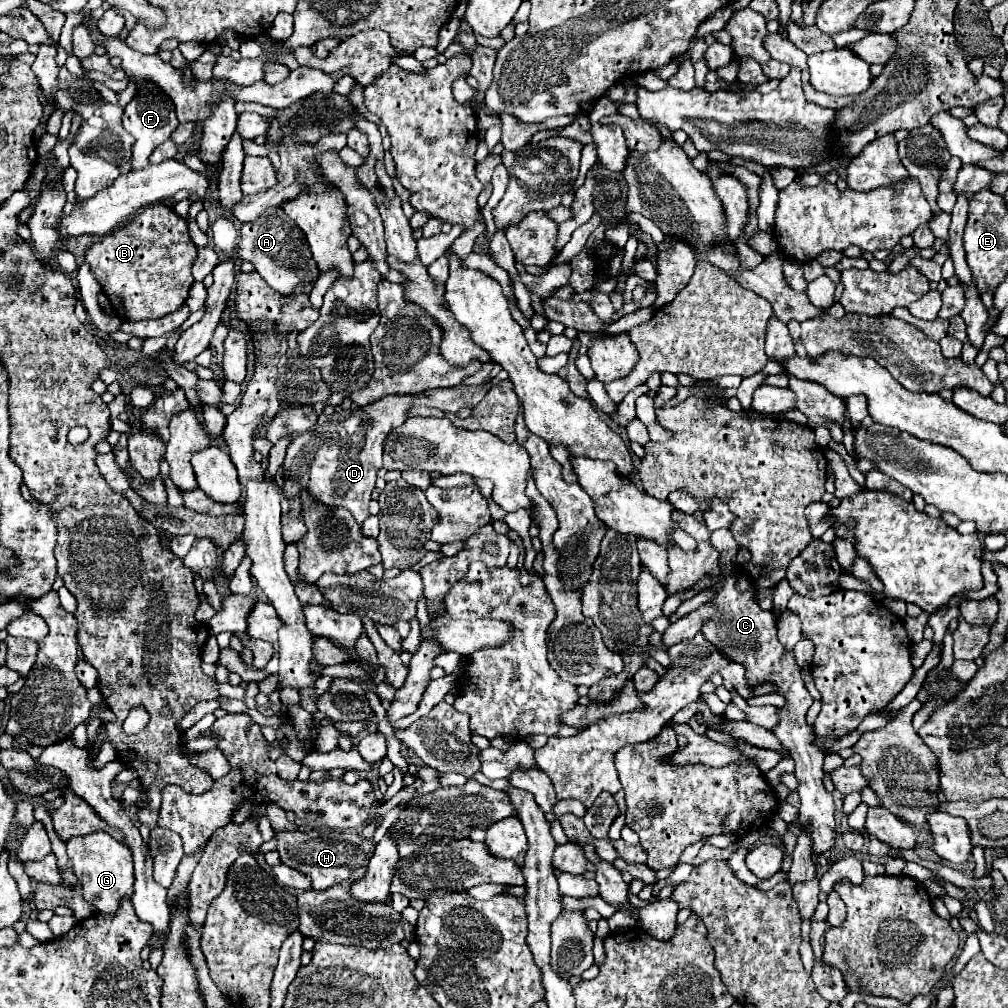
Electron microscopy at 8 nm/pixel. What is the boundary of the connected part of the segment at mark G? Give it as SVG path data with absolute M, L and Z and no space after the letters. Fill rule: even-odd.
M107 832L73 836L66 842L66 852L73 862L73 870L82 886L83 897L95 906L101 906L101 912L115 914L121 908L121 902L133 896L133 854L125 844L119 844Z

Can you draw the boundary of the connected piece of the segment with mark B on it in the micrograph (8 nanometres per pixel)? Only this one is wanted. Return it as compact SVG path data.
M153 204L151 208L145 208L127 226L115 230L111 236L103 236L85 252L85 260L91 266L91 274L97 278L111 306L123 320L161 318L179 310L185 304L189 288L193 284L191 268L195 258L197 258L197 248L191 242L187 220L175 214L175 210L165 204Z

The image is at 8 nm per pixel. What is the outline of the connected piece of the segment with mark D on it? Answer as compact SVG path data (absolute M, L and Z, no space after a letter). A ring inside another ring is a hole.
M389 394L365 408L357 410L337 410L333 414L321 414L315 428L305 432L303 436L295 438L289 444L287 456L283 462L283 490L289 498L291 510L287 518L283 518L283 540L285 544L297 542L303 532L307 532L305 524L293 524L293 518L301 518L301 508L297 504L299 488L311 488L315 500L325 502L331 508L345 506L351 510L355 520L363 524L369 516L369 500L375 488L377 470L383 468L381 454L383 454L383 440L391 432L407 420L409 410L413 408L413 400L417 394Z

